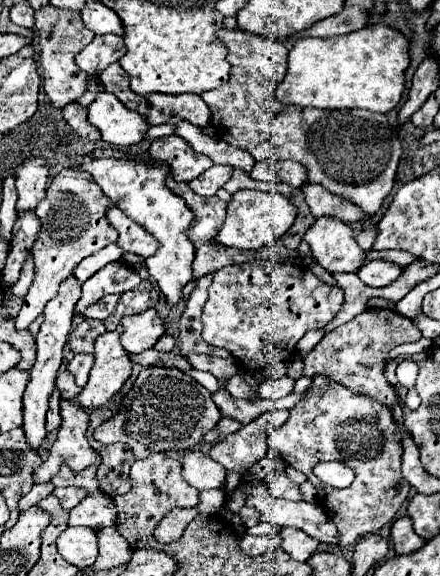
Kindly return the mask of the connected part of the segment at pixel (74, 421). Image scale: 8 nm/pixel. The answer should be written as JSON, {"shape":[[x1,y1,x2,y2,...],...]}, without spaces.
{"shape":[[61,399,61,419,63,423,57,431,57,439,49,451,47,461,43,461,43,465,33,473,37,483,51,481,61,463,67,463,71,469,81,471,101,459,85,439,85,431,89,427,87,411,79,405,73,405,73,401]]}

